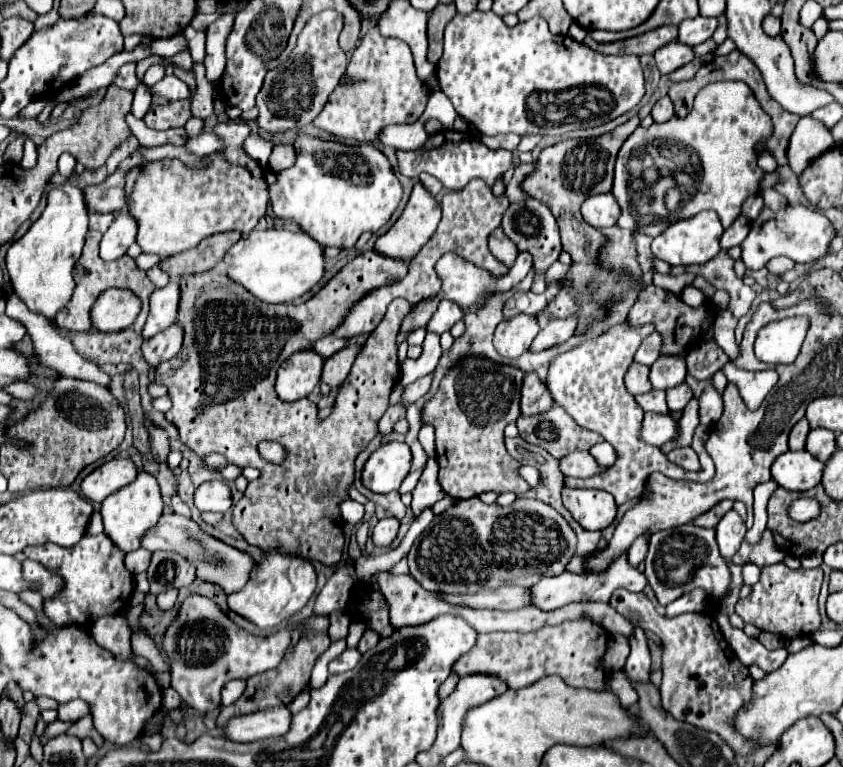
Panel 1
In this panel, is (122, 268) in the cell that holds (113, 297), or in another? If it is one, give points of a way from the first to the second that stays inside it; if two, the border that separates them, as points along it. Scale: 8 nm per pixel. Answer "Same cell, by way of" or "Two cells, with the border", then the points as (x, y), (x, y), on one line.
Two cells, with the border (93, 327), (92, 308), (96, 300), (108, 288), (113, 287), (133, 290), (134, 294), (142, 301), (140, 315), (134, 322), (133, 327)

